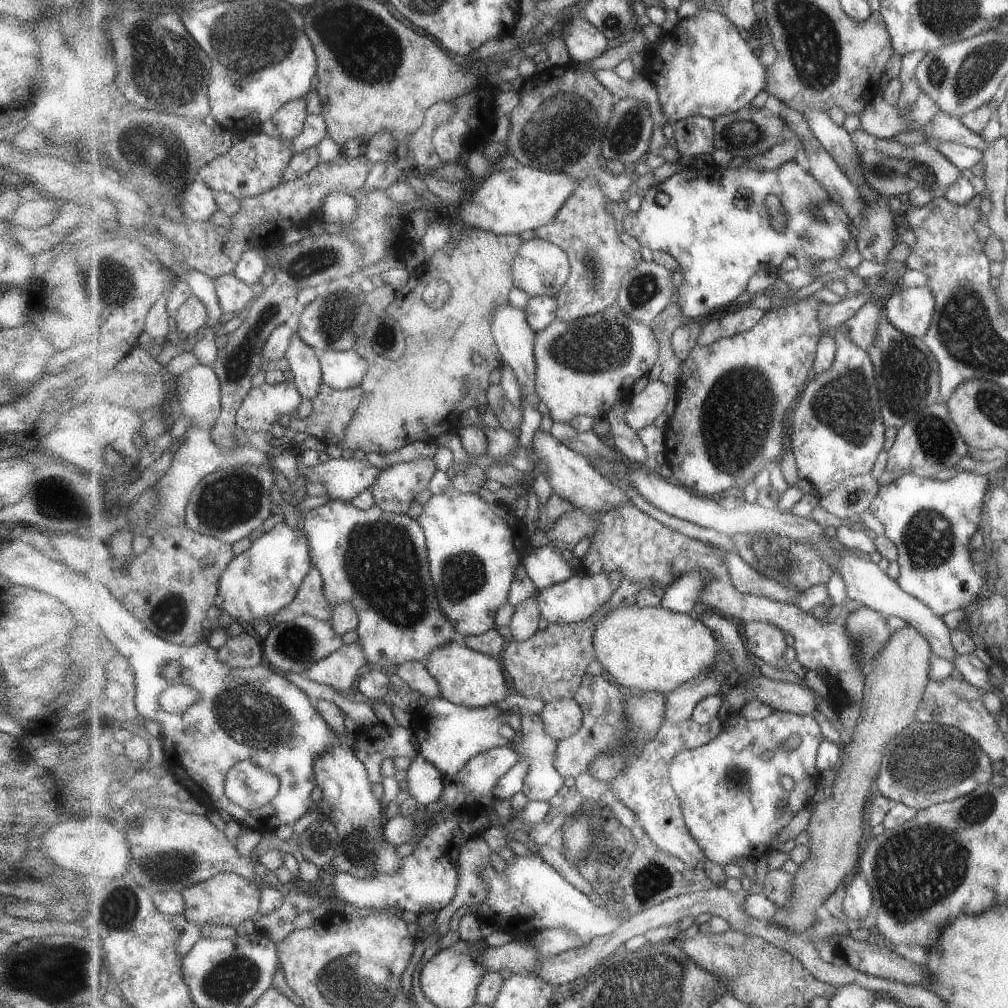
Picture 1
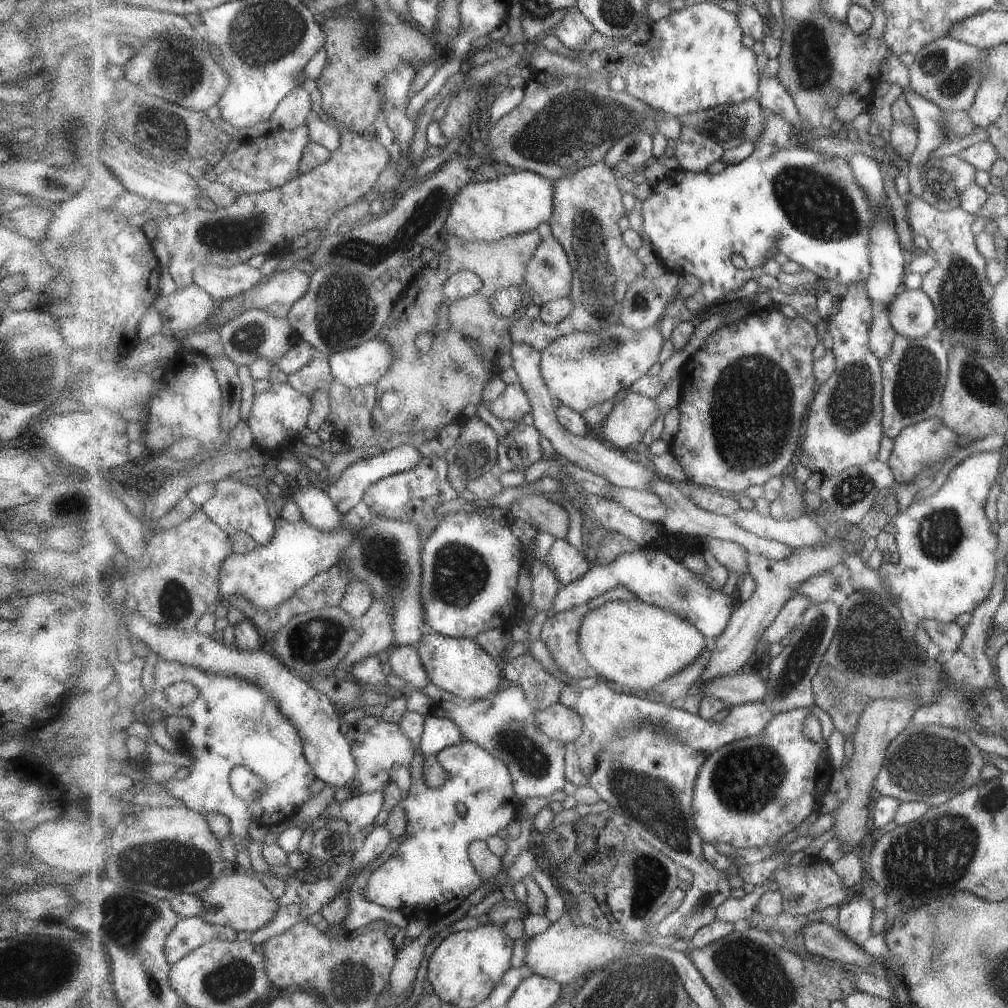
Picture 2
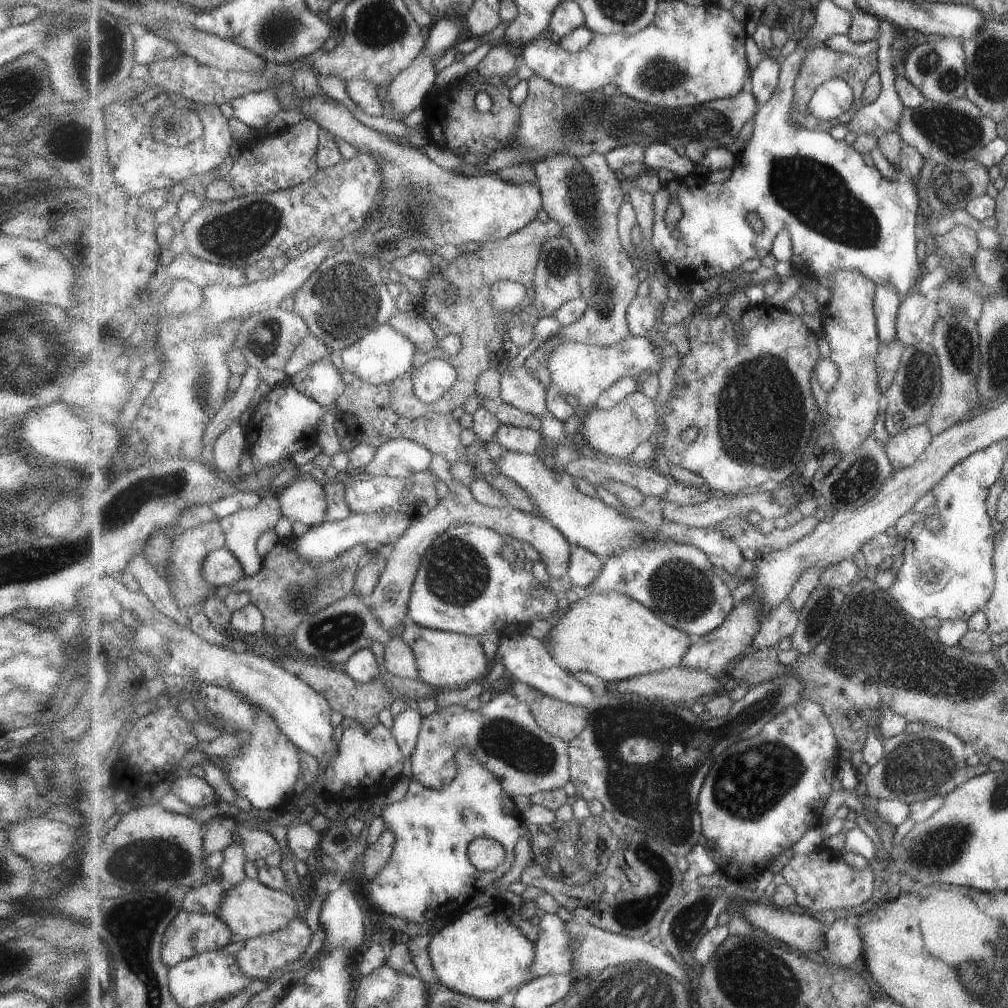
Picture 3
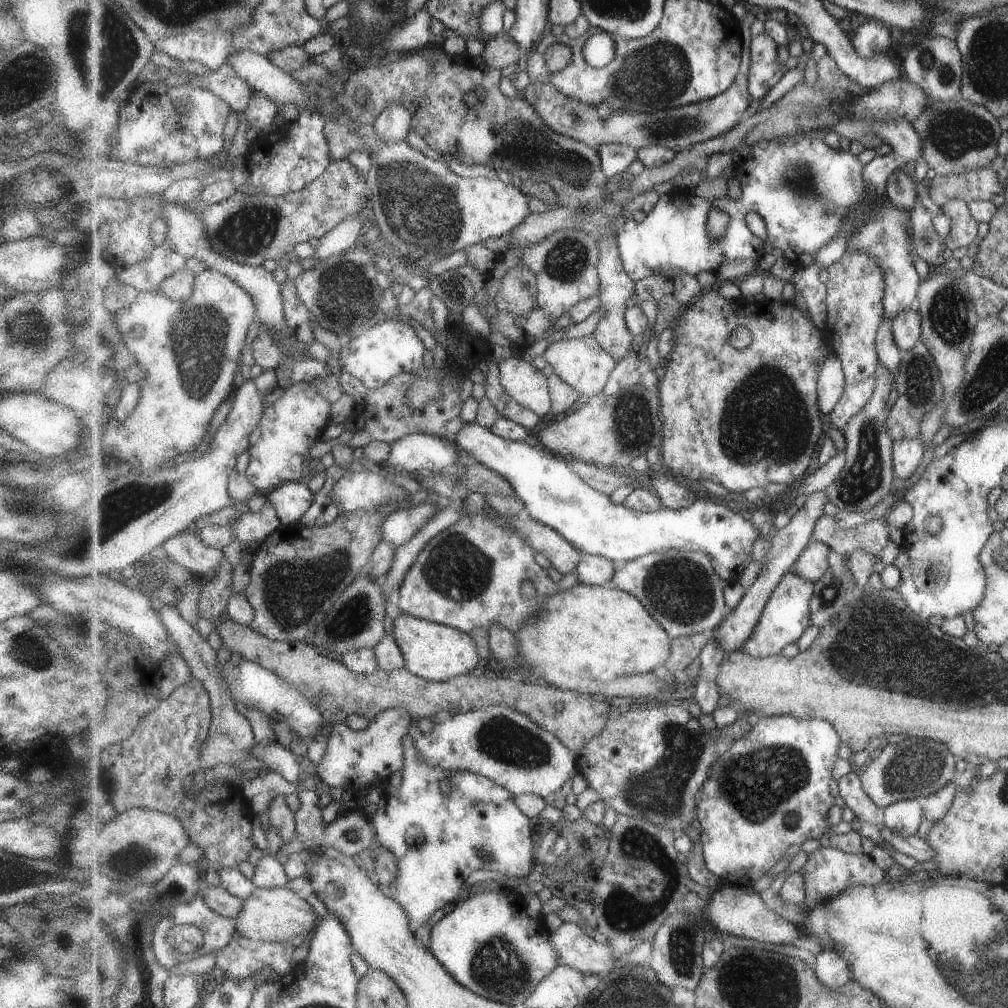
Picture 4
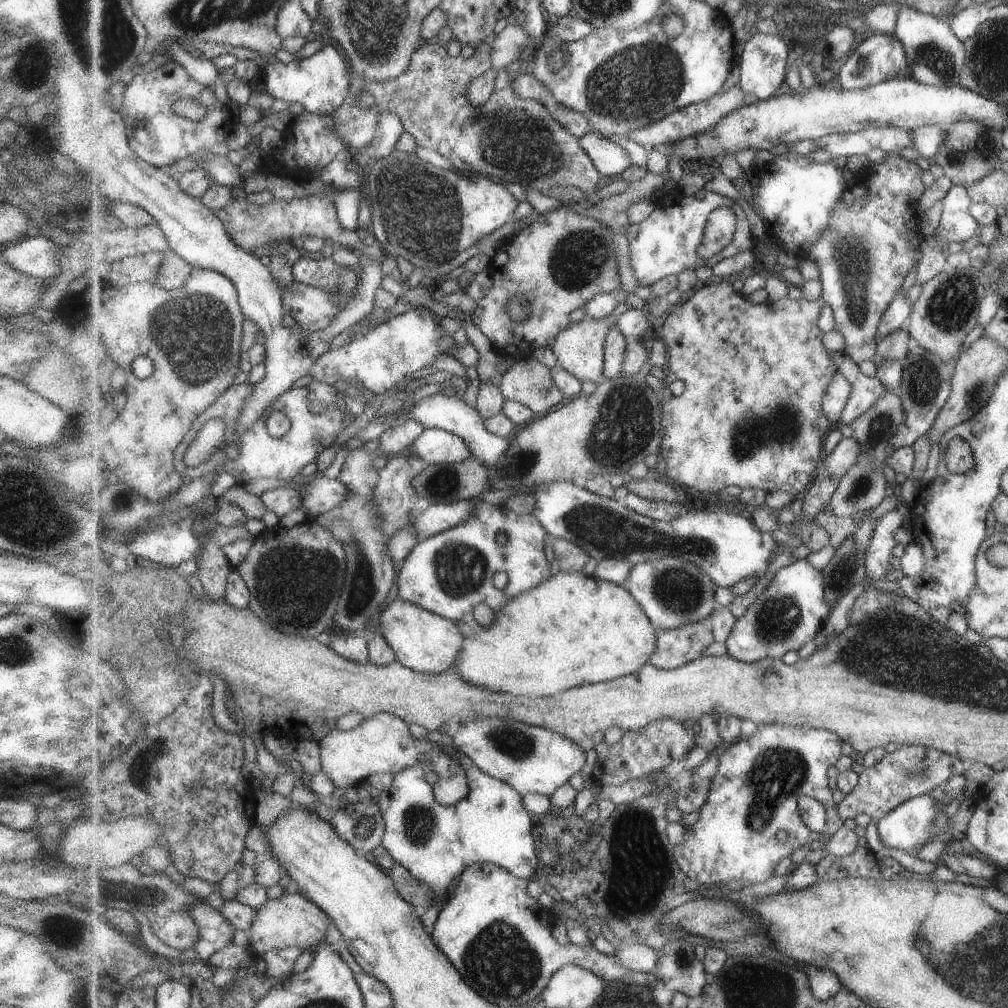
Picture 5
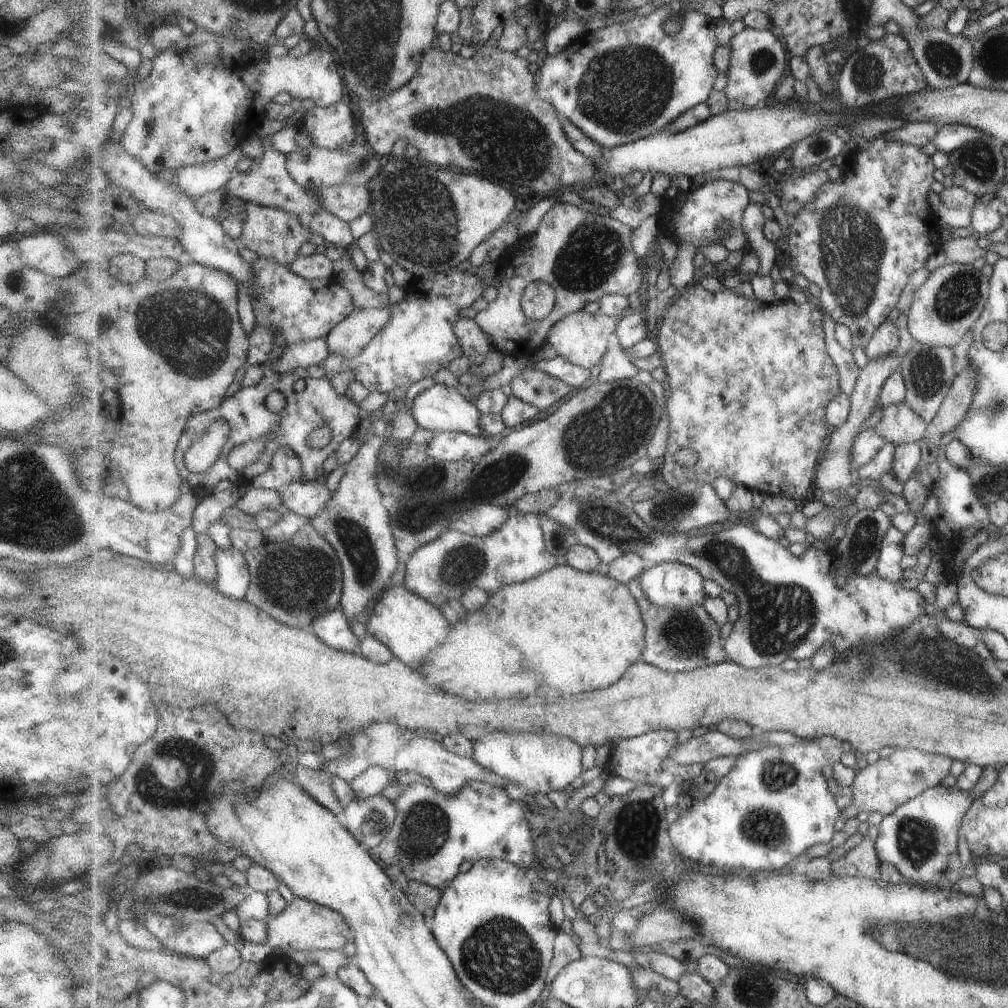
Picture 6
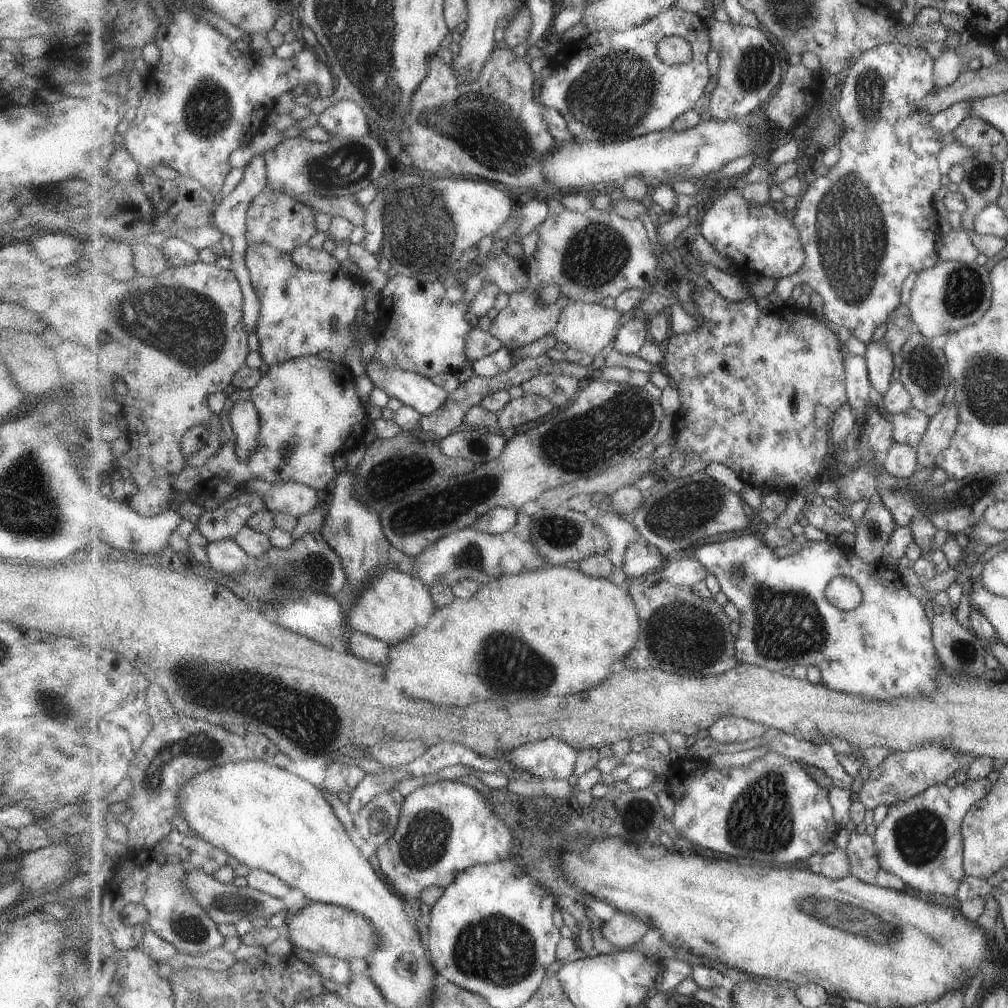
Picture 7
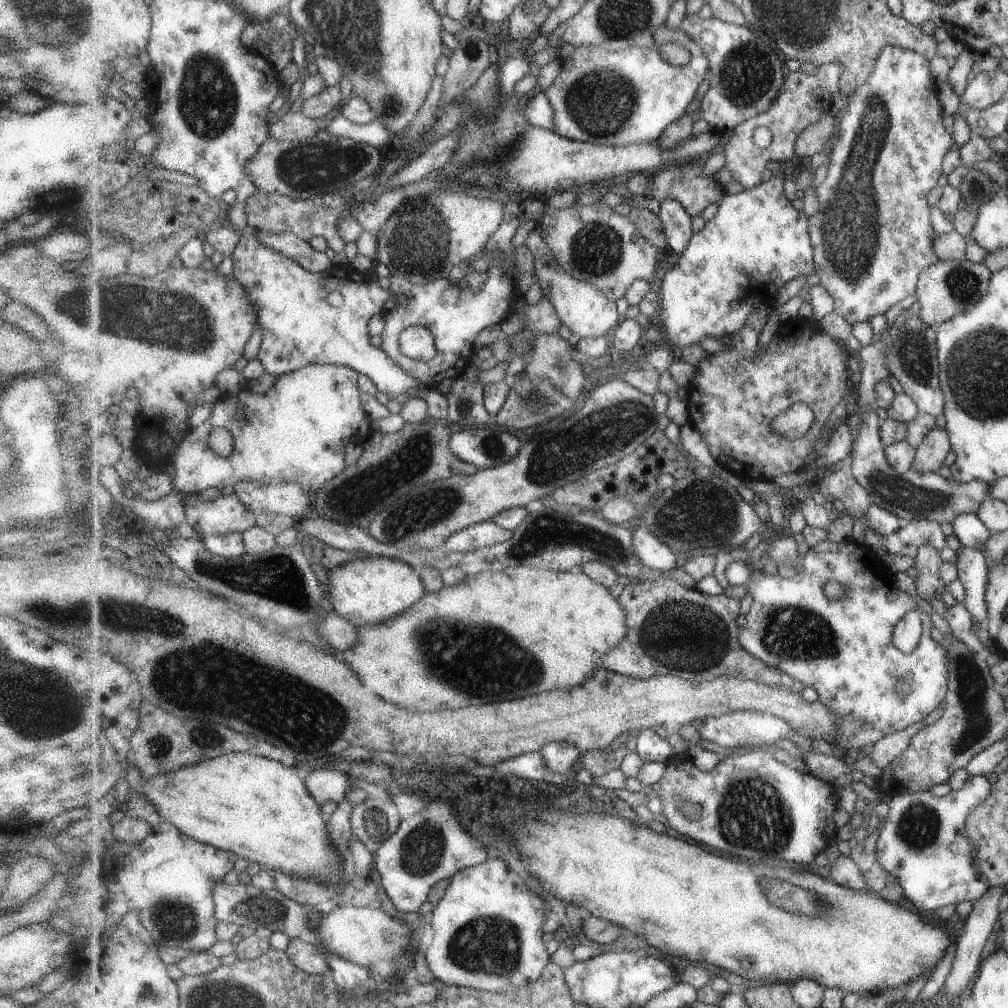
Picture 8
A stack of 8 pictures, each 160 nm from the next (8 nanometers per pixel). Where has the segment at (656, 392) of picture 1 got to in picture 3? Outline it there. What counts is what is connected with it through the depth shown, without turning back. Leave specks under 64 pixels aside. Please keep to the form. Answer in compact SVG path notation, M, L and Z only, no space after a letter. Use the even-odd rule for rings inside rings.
M639 388L629 393L616 407L605 409L593 409L584 420L582 435L585 442L599 456L610 459L629 460L630 456L646 443L651 436L659 435L660 420L658 419L658 408L655 408L656 400L647 396Z

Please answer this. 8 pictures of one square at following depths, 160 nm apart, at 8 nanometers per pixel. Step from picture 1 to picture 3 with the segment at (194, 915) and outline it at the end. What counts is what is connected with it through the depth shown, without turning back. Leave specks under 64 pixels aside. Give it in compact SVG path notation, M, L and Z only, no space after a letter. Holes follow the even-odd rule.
M246 878L240 885L227 889L227 894L218 914L241 940L270 935L287 928L297 916L297 902L288 891L261 884L259 879Z

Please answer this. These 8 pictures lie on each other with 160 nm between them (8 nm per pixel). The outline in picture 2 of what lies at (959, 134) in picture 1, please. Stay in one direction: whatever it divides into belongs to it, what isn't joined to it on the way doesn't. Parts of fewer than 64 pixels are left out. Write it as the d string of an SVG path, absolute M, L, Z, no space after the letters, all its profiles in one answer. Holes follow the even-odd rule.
M909 91L906 99L914 110L919 124L918 147L911 160L907 161L906 176L909 197L915 198L911 190L924 189L922 182L924 165L929 160L931 153L945 144L946 139L942 134L942 108L915 91Z

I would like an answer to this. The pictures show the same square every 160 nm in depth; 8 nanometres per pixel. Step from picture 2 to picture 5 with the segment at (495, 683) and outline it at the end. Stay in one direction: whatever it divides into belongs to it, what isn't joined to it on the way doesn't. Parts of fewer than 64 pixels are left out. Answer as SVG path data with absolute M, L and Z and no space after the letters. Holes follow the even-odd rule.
M399 598L384 608L380 616L379 632L387 639L403 666L423 674L434 675L449 671L458 662L463 643L466 642L466 637L454 620Z

